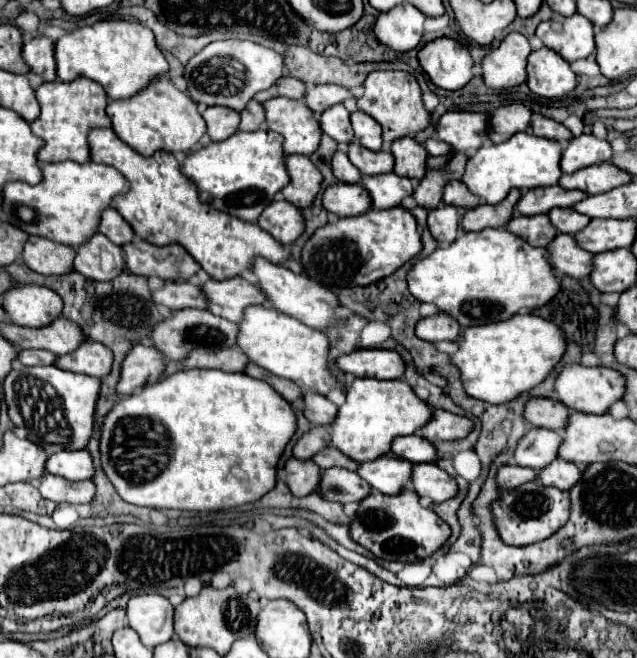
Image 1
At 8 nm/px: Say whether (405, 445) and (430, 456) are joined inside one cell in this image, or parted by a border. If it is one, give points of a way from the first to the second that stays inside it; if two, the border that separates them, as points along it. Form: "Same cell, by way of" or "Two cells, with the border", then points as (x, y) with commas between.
Same cell, by way of (418, 449)

